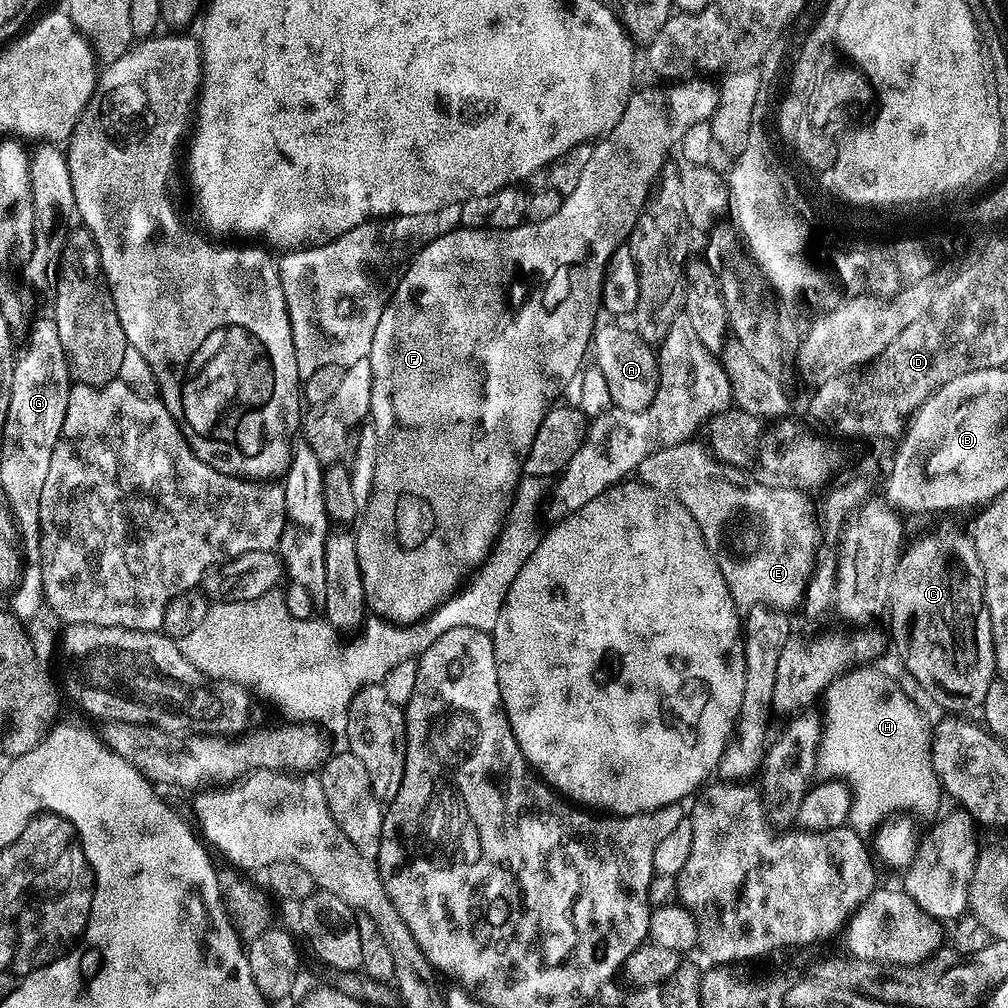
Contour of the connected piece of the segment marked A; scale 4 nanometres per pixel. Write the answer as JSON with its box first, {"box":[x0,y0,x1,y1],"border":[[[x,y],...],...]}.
{"box":[591,318,660,412],"border":[[[612,318],[597,319],[596,329],[592,332],[591,355],[596,355],[594,367],[602,372],[610,398],[615,407],[623,412],[641,412],[654,402],[660,385],[660,366],[653,345],[647,344],[642,337],[616,326]]]}

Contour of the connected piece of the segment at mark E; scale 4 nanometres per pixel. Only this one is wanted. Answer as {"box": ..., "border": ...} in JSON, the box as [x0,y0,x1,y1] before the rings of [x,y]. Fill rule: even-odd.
{"box":[635,442,817,610],"border":[[[689,442],[658,450],[650,458],[642,458],[635,479],[646,488],[672,496],[690,512],[741,609],[765,604],[792,610],[803,601],[816,560],[817,509],[812,509],[808,496],[798,489],[770,489],[755,482],[739,484],[724,464],[701,448]]]}

